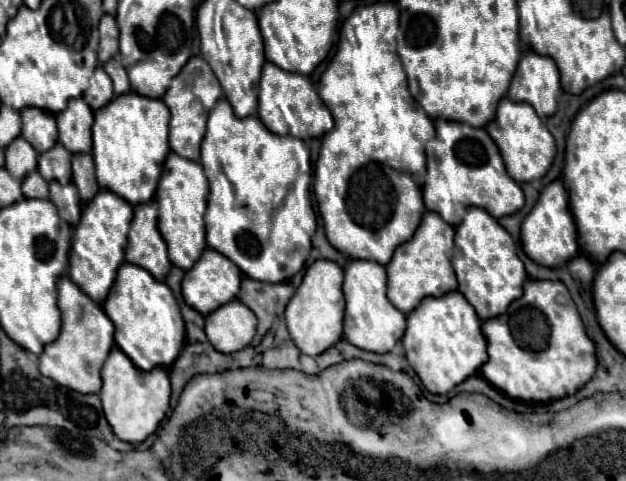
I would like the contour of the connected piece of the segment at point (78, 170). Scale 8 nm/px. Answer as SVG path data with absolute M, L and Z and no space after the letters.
M75 153L71 163L73 163L73 183L77 185L81 199L91 201L91 197L95 197L95 193L99 191L95 181L93 157L89 153Z

